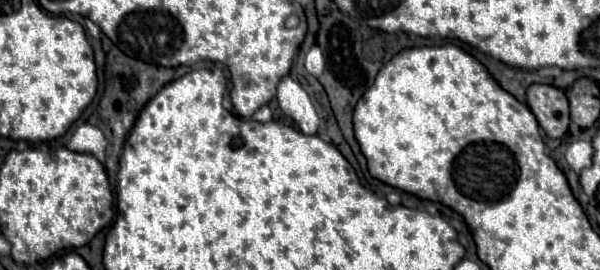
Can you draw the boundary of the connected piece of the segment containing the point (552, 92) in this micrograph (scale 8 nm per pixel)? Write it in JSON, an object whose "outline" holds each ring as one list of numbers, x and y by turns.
{"outline":[[531,84,527,88,527,106,549,138,561,138,569,130,569,102,561,88]]}

